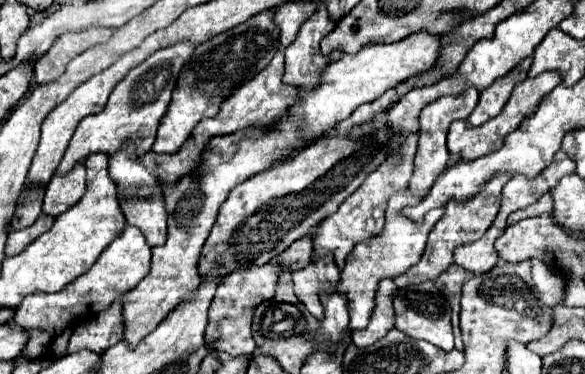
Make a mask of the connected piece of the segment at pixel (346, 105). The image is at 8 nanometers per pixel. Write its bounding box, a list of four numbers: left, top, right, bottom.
[122,32,442,348]

